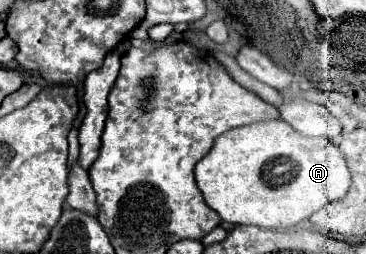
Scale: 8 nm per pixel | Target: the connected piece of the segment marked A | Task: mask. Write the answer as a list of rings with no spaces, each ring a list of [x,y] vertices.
[[[282,119],[242,125],[222,133],[208,155],[194,167],[196,185],[206,205],[214,209],[230,225],[254,225],[262,229],[288,229],[308,219],[320,207],[344,197],[350,187],[350,173],[340,149],[326,137],[304,137]]]

